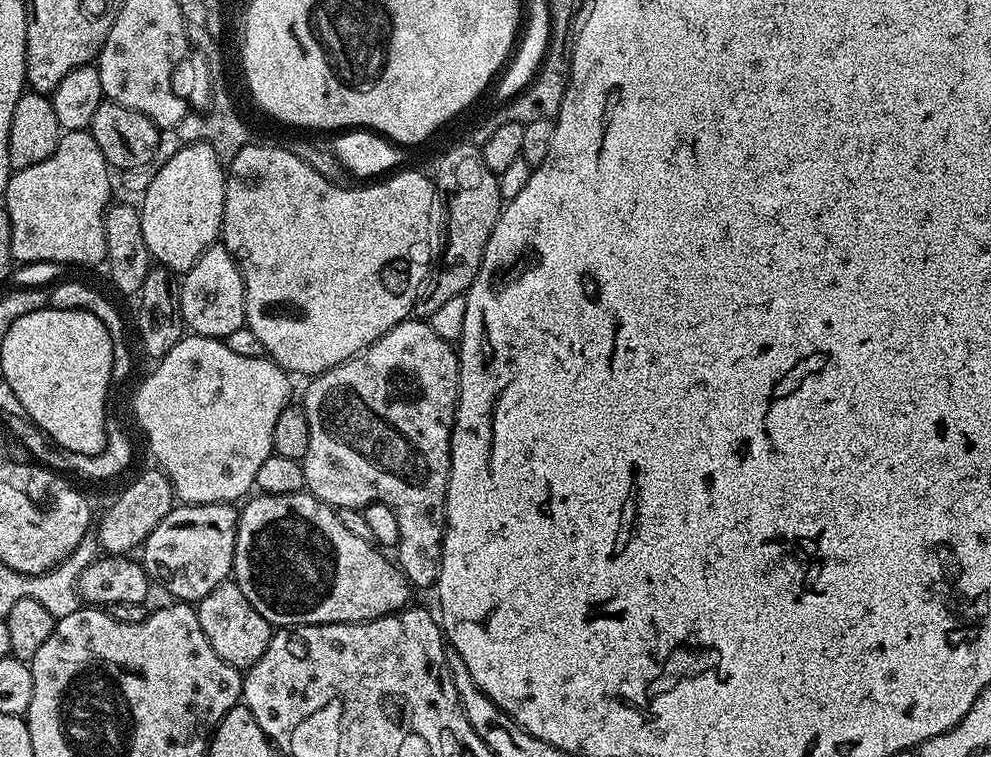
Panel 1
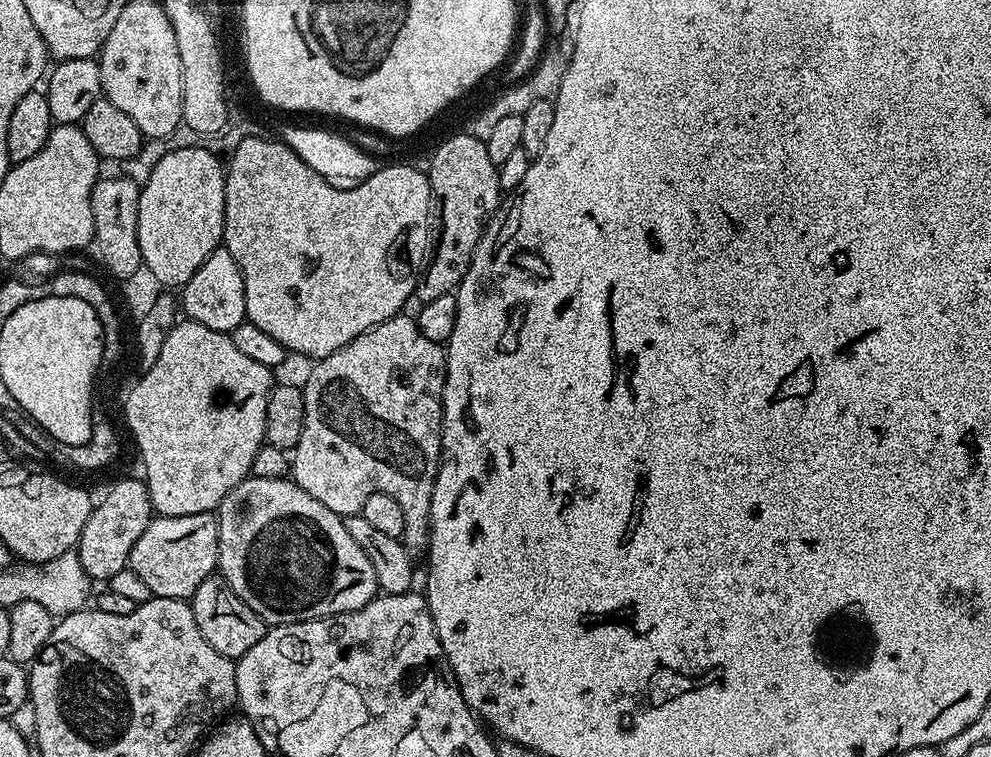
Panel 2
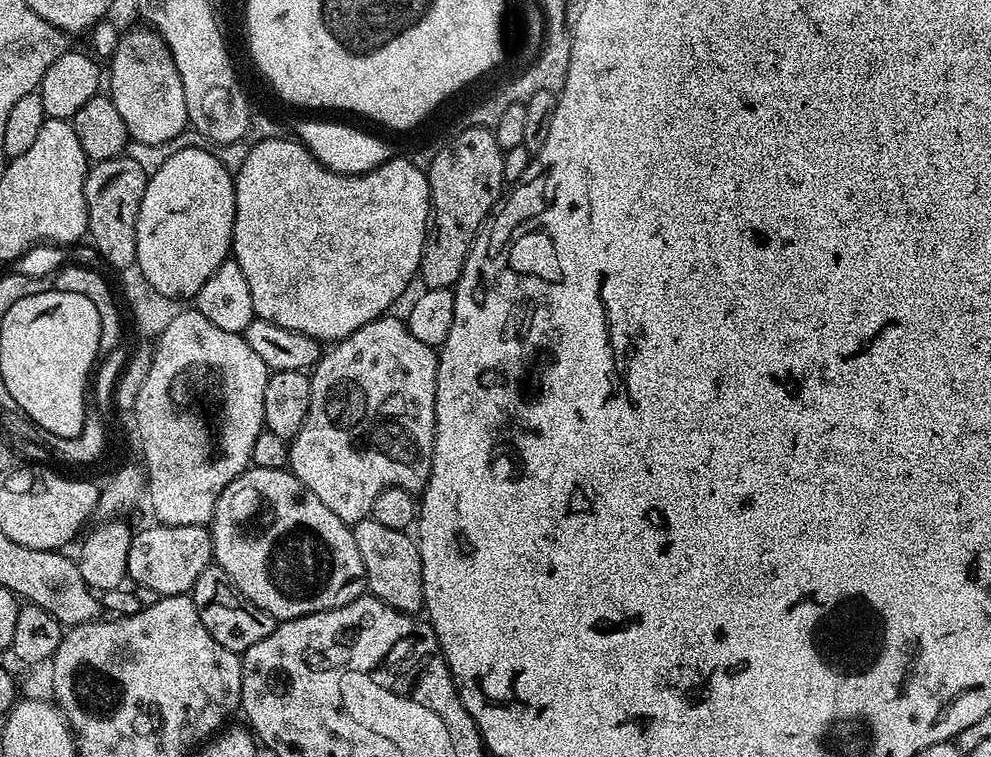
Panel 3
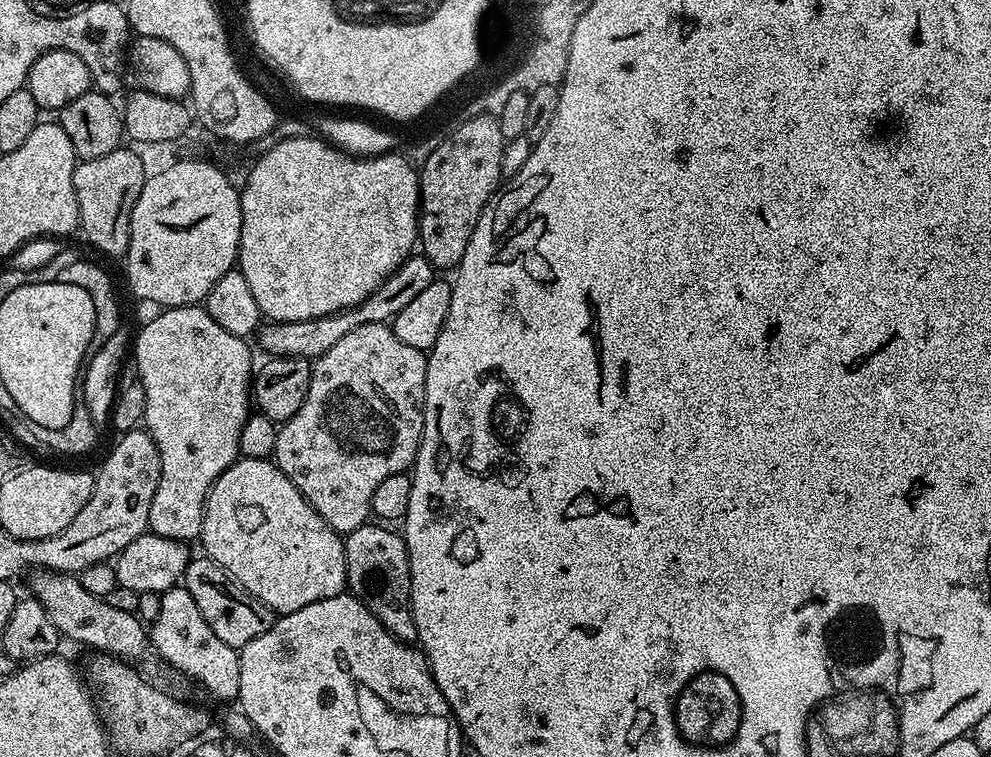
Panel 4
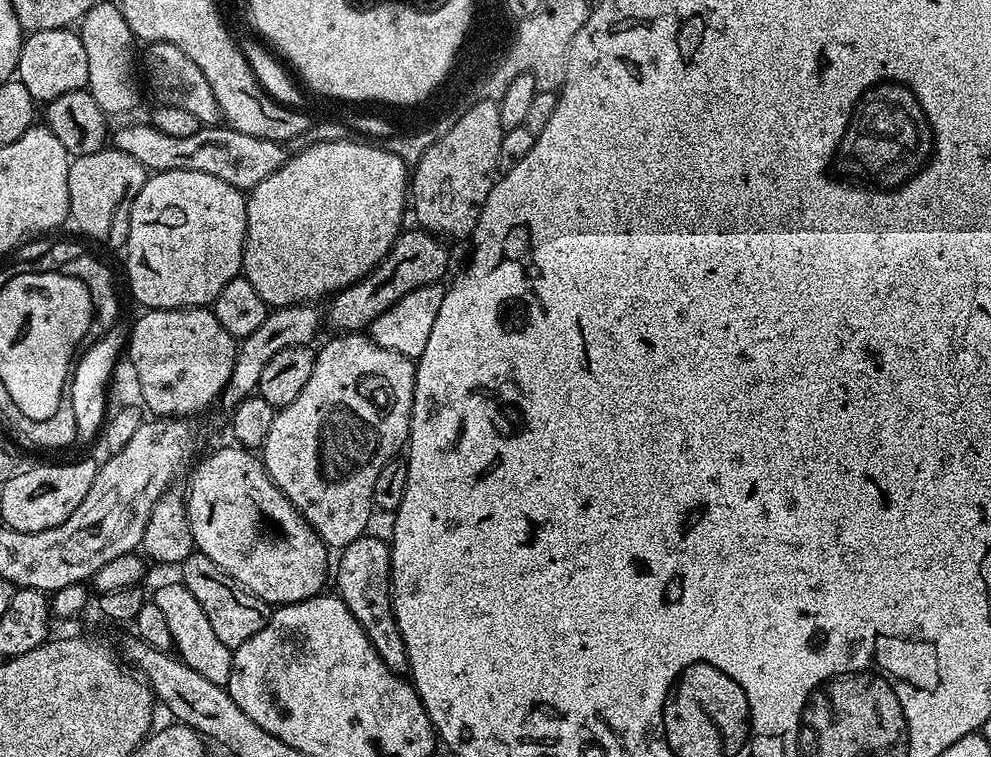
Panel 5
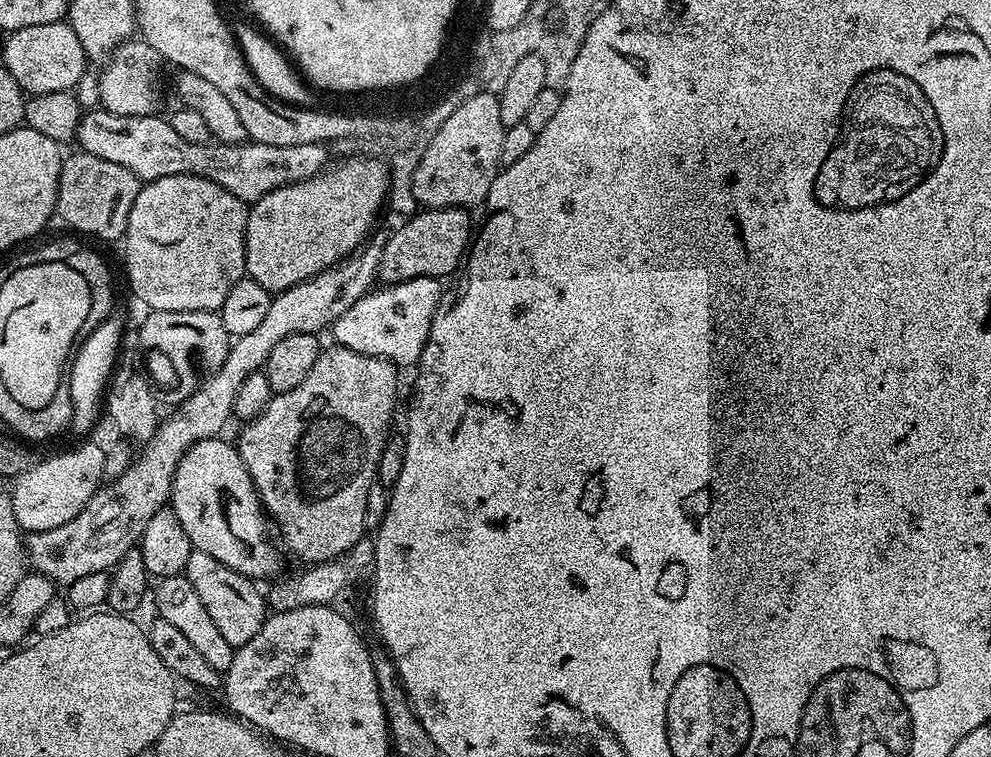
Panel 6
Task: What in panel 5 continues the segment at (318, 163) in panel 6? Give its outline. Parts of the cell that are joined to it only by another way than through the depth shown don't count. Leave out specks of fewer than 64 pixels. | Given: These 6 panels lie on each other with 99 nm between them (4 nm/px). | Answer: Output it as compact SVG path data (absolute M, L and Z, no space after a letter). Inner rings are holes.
M148 122L128 124L117 132L115 129L114 147L130 154L130 158L138 158L153 173L198 170L202 174L214 174L214 178L222 178L222 182L230 182L230 186L241 190L256 188L258 182L281 168L290 155L279 140L254 138L254 134L242 134L242 130L227 126L202 126L186 138L174 138L171 134L162 134Z

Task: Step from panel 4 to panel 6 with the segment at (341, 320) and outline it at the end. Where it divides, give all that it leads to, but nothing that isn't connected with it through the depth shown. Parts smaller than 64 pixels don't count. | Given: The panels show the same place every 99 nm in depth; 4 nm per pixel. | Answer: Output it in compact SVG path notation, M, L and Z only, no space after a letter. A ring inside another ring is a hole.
M429 208L417 213L417 216L410 217L388 241L383 241L376 271L381 285L427 276L445 278L456 267L461 267L474 232L474 224L472 228L472 220L468 217L471 215L463 208Z

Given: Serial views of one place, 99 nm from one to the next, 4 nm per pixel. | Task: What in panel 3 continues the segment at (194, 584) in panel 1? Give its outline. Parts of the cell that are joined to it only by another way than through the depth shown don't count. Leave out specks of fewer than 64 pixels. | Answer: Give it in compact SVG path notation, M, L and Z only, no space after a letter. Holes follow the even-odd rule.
M157 523L156 528L144 528L132 537L129 550L127 579L133 585L150 586L161 596L183 596L191 593L198 574L213 563L212 533L205 525L170 526Z

